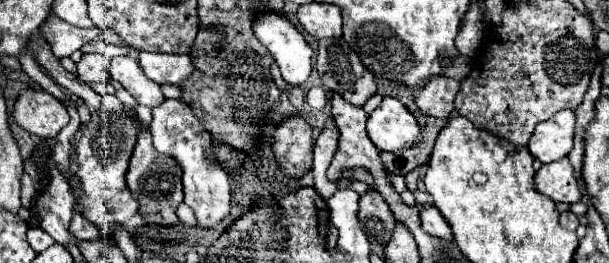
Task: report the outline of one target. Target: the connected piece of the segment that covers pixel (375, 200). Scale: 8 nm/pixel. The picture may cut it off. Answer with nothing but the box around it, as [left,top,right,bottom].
[358,191,394,247]

